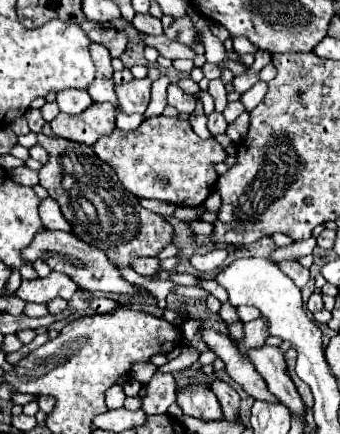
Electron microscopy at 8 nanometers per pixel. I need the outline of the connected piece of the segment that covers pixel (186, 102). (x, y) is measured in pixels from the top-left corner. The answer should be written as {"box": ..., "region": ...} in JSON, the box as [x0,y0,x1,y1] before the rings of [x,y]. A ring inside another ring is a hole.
{"box":[168,83,196,113],"region":[[[170,83],[168,87],[168,105],[176,107],[180,113],[192,113],[194,105],[196,105],[196,97],[184,93],[176,83]]]}

